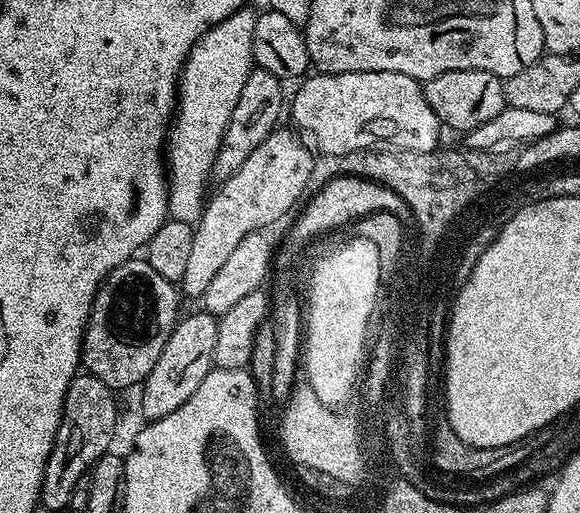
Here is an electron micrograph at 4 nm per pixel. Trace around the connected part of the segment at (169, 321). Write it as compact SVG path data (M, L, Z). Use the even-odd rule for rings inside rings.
M133 257L113 269L96 291L92 311L88 314L82 348L83 370L89 375L98 377L98 381L113 389L139 388L150 373L150 369L154 369L154 361L158 361L158 353L162 353L162 345L166 345L170 333L177 325L178 316L181 314L181 296L178 291L176 296L176 291L177 288L170 281L166 281L166 277L154 273L147 258Z

